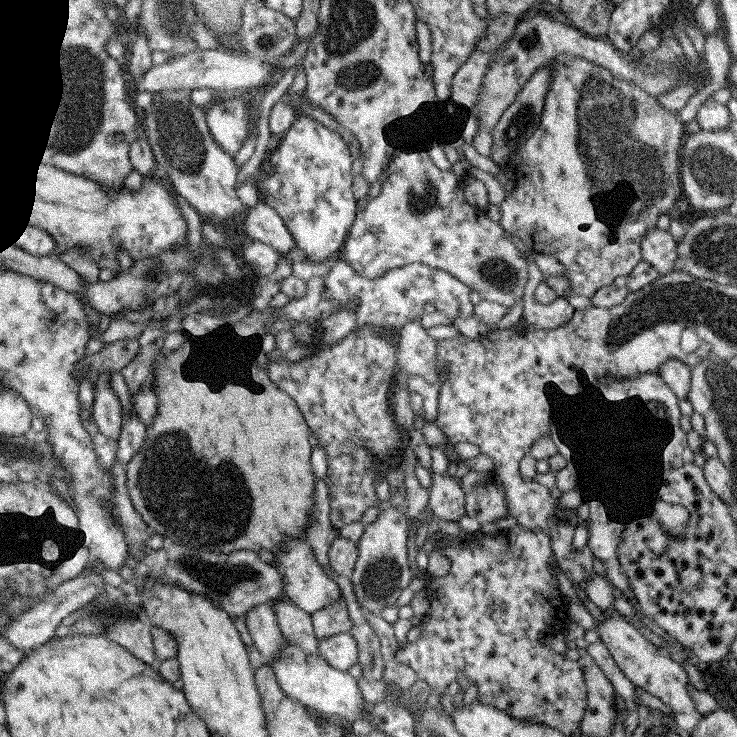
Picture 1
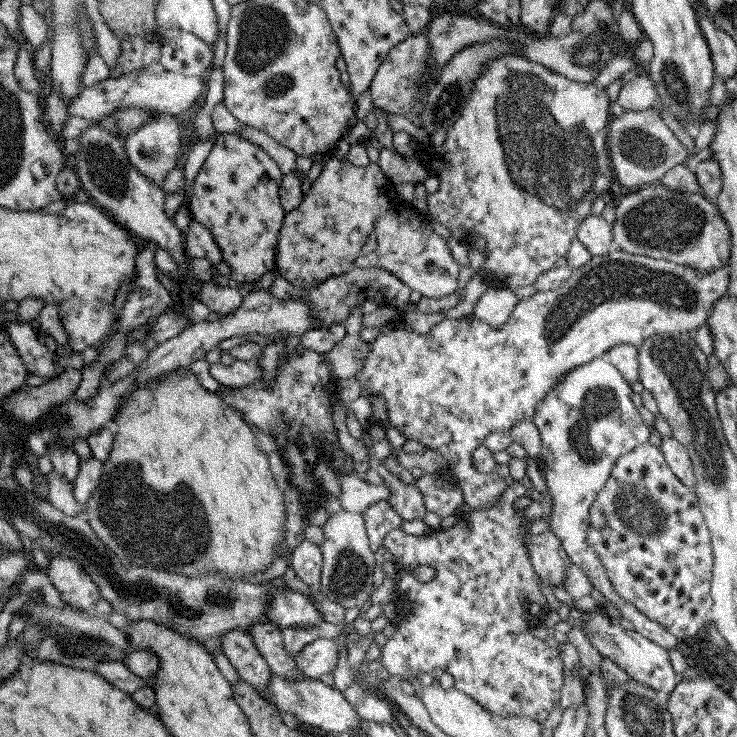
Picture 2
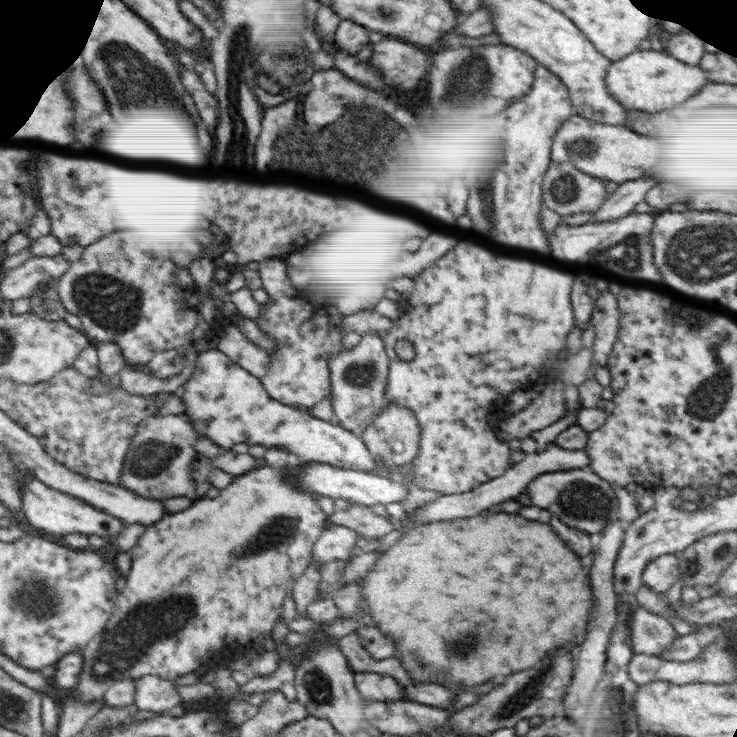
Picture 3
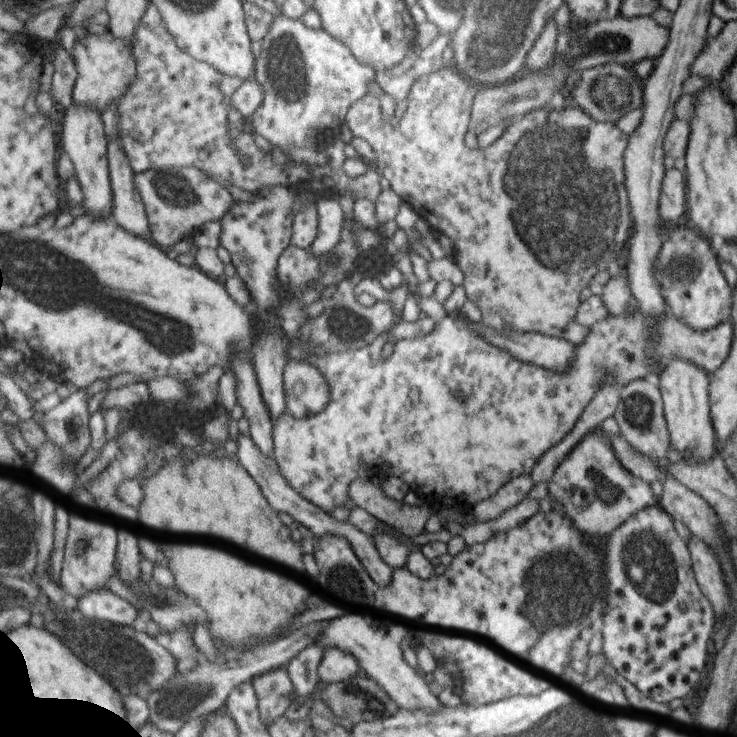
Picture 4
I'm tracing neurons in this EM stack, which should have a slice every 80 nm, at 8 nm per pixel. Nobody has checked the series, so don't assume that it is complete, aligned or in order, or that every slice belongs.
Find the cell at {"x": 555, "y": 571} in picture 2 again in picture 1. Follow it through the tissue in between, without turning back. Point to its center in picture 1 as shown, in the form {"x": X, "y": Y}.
{"x": 500, "y": 391}

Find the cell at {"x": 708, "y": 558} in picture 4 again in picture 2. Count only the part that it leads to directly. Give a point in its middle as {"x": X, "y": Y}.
{"x": 676, "y": 455}

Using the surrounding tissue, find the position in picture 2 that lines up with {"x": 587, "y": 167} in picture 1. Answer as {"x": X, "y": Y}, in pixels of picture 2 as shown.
{"x": 512, "y": 154}

